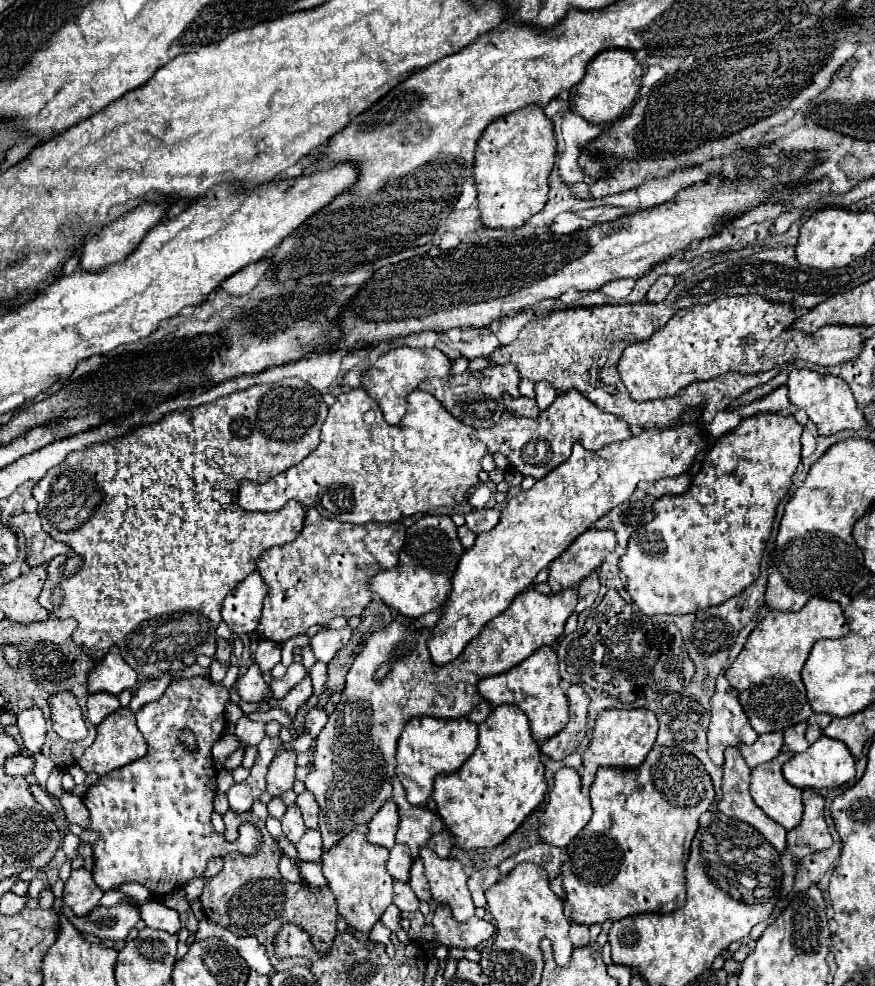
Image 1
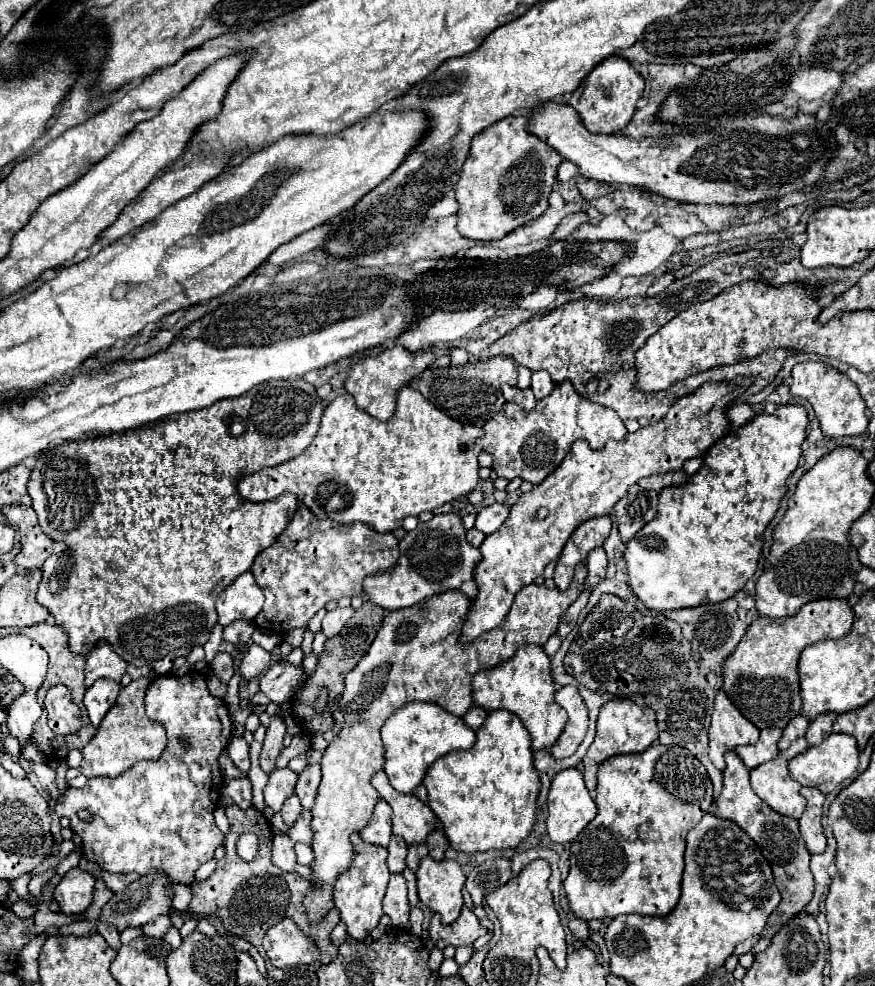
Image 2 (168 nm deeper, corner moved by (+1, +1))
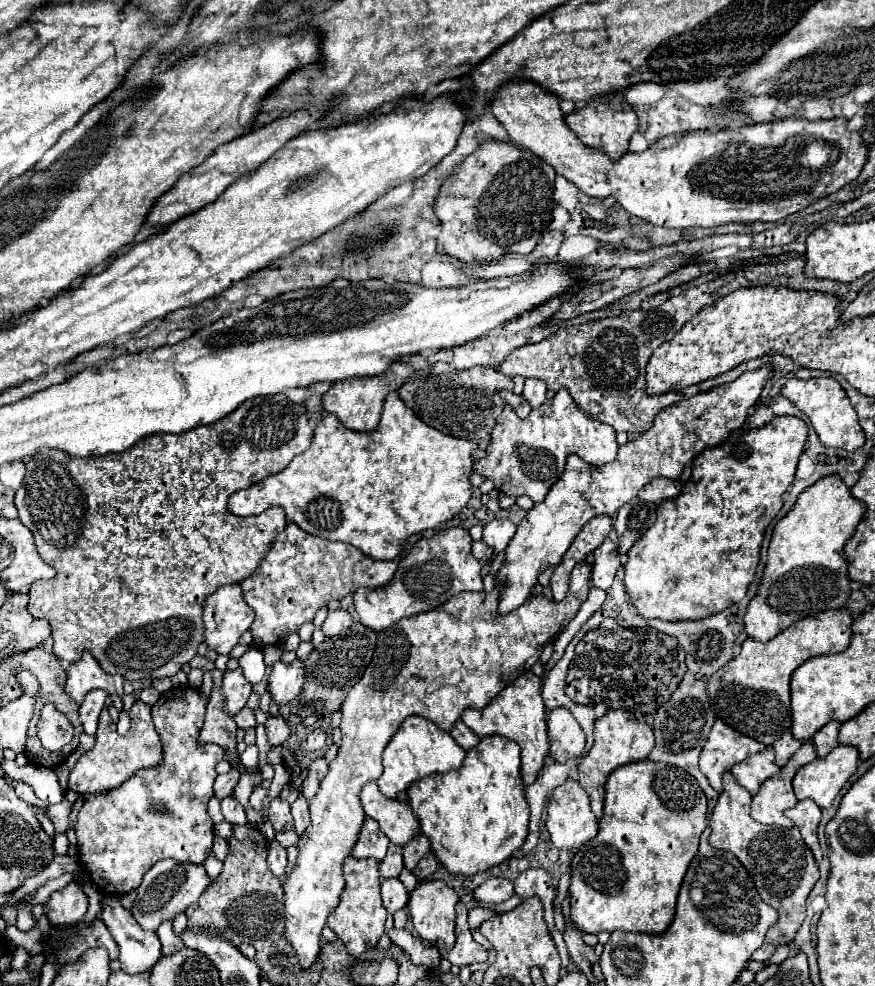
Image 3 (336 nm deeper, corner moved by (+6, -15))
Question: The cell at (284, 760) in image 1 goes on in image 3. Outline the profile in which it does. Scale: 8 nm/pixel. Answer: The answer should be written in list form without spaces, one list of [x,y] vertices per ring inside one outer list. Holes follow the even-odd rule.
[[[278,714],[278,716],[268,716],[266,720],[266,732],[268,732],[268,740],[272,746],[278,746],[278,744],[284,744],[286,738],[290,736],[290,728],[286,724],[286,720]]]

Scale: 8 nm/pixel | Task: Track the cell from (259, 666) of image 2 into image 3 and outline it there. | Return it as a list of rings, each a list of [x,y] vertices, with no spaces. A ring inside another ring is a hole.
[[[240,668],[224,674],[222,696],[224,696],[224,708],[230,716],[236,716],[246,706],[250,692],[252,692],[252,684],[244,678]]]

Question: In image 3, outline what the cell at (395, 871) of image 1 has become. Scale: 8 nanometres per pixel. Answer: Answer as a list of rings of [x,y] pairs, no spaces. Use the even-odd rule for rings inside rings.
[[[390,844],[386,858],[380,862],[380,876],[382,878],[394,878],[402,872],[404,862],[402,862],[402,846]]]

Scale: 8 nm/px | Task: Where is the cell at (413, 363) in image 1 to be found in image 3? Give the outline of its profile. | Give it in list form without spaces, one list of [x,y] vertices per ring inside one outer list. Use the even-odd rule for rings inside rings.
[[[396,361],[391,363],[389,368],[380,375],[370,376],[370,378],[350,378],[342,380],[338,384],[332,384],[332,388],[322,396],[322,406],[326,412],[338,416],[338,420],[350,428],[350,430],[362,430],[370,432],[378,426],[384,398],[398,390],[404,382],[408,381],[408,364]]]

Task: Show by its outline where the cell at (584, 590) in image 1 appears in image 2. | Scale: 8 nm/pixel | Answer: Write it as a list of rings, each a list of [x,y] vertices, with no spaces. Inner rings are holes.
[[[595,548],[587,558],[587,578],[585,578],[585,590],[595,588],[607,574],[607,556],[603,548]]]

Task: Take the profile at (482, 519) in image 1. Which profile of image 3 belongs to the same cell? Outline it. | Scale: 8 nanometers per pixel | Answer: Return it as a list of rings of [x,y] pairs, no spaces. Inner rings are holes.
[[[494,518],[492,522],[488,522],[484,526],[484,542],[494,550],[494,552],[504,552],[504,548],[508,546],[508,542],[512,540],[514,536],[514,530],[516,526],[510,522],[510,520],[500,520],[500,518]]]

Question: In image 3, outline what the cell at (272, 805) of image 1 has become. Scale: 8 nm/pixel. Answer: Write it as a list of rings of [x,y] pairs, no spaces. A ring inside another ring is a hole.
[[[294,830],[277,832],[275,839],[285,848],[288,848],[298,843],[298,835]]]

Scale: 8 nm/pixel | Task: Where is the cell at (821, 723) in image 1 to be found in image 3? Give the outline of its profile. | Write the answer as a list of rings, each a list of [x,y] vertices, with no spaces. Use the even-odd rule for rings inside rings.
[[[830,722],[830,724],[826,724],[824,728],[820,728],[816,732],[812,742],[814,742],[816,750],[818,750],[818,756],[826,756],[832,748],[838,746],[838,728],[840,728],[838,722]]]

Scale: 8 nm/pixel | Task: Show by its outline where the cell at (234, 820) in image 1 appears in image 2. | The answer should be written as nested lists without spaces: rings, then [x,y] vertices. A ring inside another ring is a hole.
[[[231,804],[225,810],[225,814],[227,814],[229,826],[231,826],[227,836],[225,836],[225,852],[227,854],[221,862],[217,862],[217,870],[213,872],[211,878],[207,878],[205,882],[193,882],[191,884],[193,900],[189,904],[189,910],[195,912],[195,914],[219,916],[229,932],[233,932],[237,936],[243,936],[253,946],[257,946],[265,960],[267,960],[267,956],[265,956],[265,950],[261,948],[265,932],[273,924],[279,924],[279,920],[291,918],[305,934],[309,934],[317,942],[317,948],[321,950],[321,960],[313,962],[311,968],[317,970],[319,966],[329,964],[337,954],[337,948],[331,944],[329,934],[331,934],[333,926],[339,922],[339,910],[331,908],[317,926],[309,924],[307,908],[303,906],[303,900],[315,888],[305,878],[301,878],[297,872],[283,872],[281,868],[277,868],[271,862],[273,834],[271,834],[271,828],[269,828],[269,820],[257,808],[241,810],[237,804]],[[257,828],[259,828],[259,840],[261,840],[261,854],[253,862],[245,862],[243,858],[237,856],[237,840],[239,840],[241,834],[255,832]]]

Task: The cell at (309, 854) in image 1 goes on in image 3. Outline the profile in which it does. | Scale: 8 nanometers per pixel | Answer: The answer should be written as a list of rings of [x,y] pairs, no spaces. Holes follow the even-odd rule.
[[[298,796],[292,802],[292,816],[294,816],[294,824],[296,824],[296,832],[304,834],[304,830],[310,824],[310,814],[308,814],[308,802],[304,796]]]

